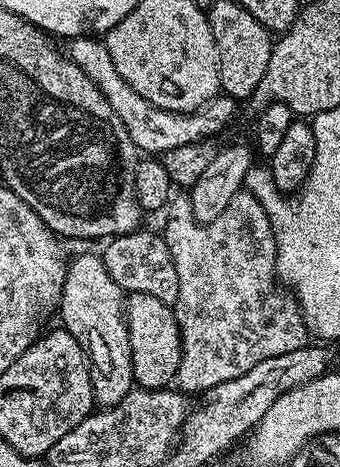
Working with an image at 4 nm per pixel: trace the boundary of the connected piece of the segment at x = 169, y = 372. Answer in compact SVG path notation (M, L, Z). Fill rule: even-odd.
M132 293L125 301L129 351L133 365L132 382L141 389L165 389L179 370L179 328L174 308L154 295Z

